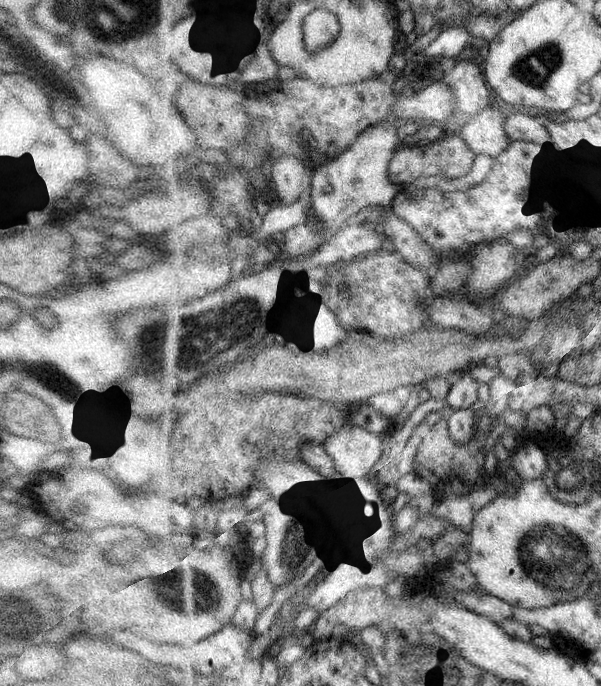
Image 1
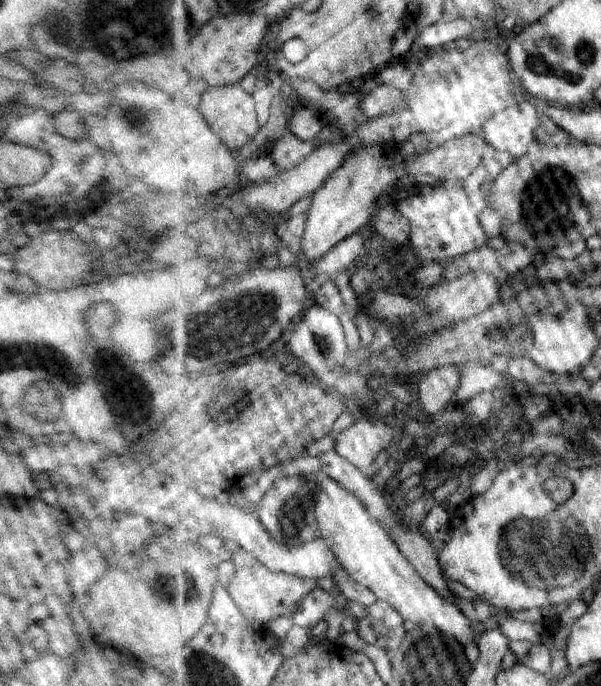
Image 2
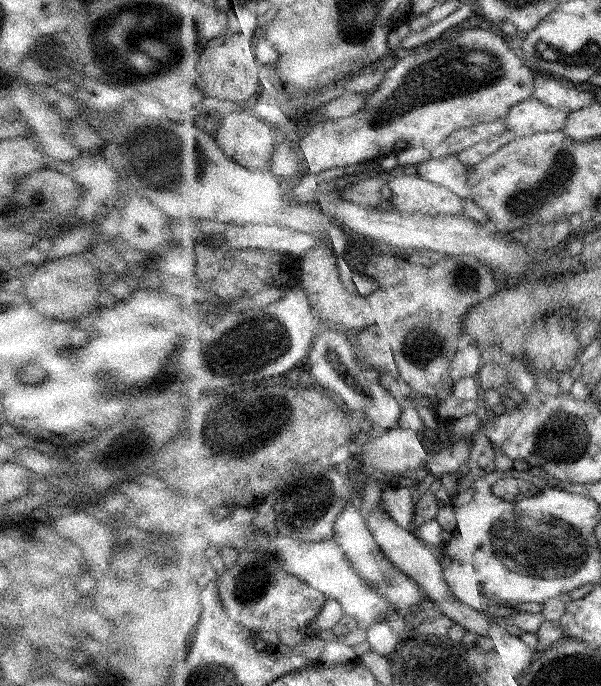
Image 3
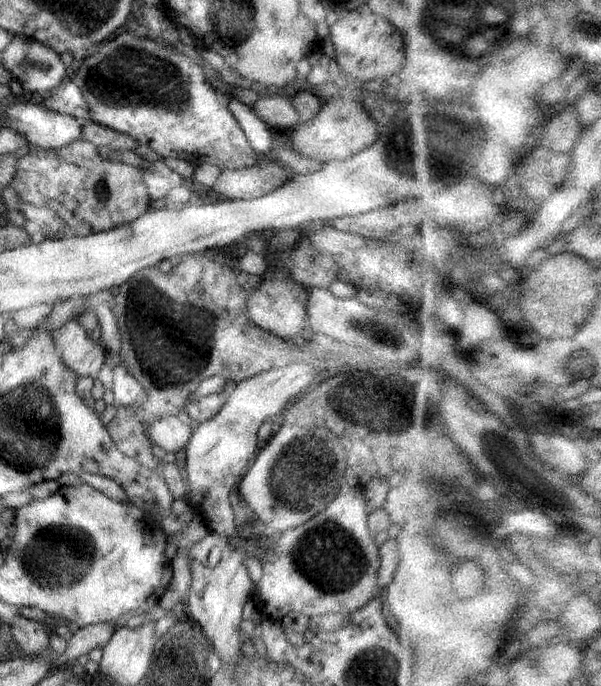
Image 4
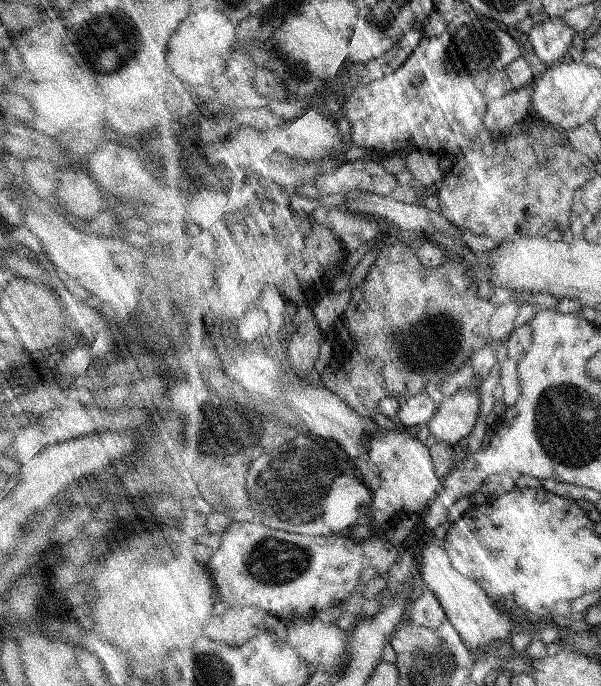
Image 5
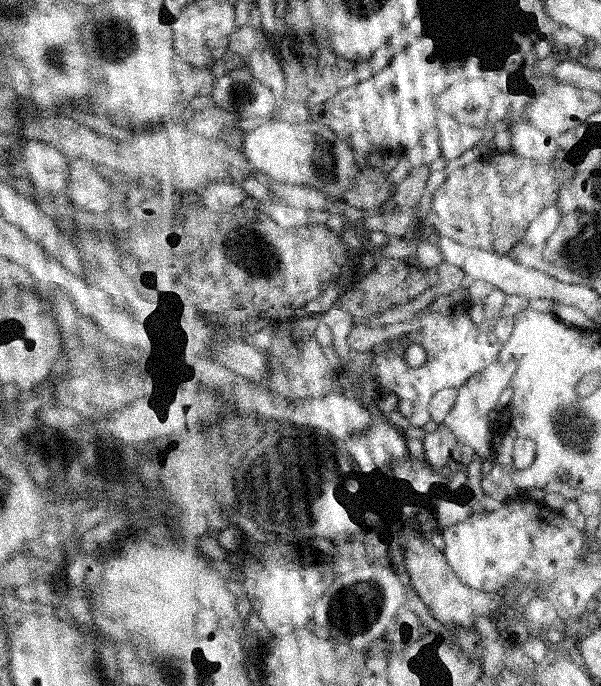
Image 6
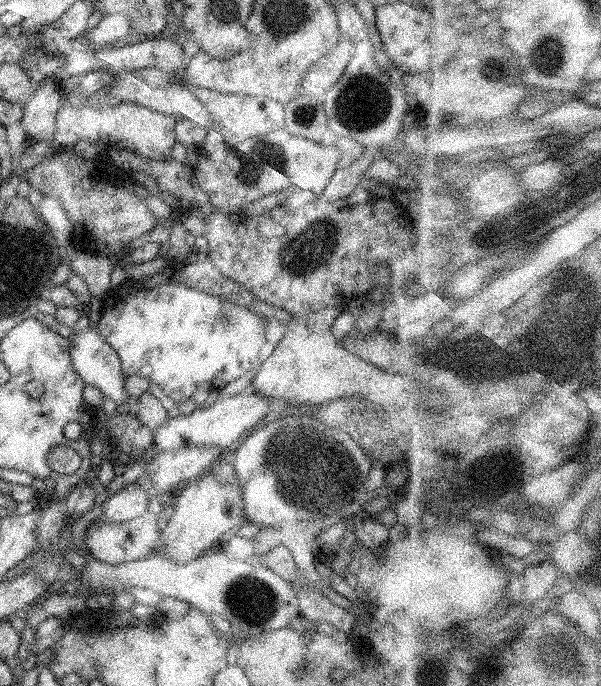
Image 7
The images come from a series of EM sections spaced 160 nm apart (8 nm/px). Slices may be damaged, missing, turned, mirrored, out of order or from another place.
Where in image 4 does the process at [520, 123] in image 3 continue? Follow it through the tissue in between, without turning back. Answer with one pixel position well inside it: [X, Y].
[42, 129]

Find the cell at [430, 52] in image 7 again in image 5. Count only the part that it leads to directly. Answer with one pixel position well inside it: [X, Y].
[198, 50]

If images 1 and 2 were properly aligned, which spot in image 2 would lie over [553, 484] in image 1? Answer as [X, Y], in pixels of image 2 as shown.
[558, 477]

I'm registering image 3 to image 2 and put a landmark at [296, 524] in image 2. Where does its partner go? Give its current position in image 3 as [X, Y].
[306, 532]

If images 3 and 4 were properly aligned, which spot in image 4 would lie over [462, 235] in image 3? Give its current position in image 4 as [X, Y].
[137, 242]

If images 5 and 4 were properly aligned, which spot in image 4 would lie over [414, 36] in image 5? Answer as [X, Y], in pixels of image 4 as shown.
[196, 49]

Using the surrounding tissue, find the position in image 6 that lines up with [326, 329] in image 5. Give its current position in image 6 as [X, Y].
[332, 330]

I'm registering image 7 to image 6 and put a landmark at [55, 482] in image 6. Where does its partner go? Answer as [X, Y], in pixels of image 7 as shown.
[554, 478]

